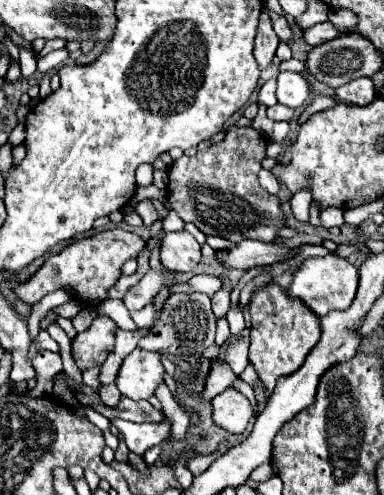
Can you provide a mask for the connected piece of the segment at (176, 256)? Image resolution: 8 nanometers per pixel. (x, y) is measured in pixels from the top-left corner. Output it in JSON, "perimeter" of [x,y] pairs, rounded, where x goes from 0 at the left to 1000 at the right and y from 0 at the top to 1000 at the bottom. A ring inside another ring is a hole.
{"perimeter":[[[440,469],[419,485],[419,533],[445,549],[497,549],[523,525],[518,489],[487,469]]]}

